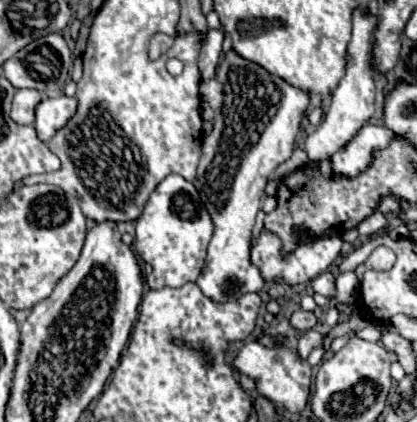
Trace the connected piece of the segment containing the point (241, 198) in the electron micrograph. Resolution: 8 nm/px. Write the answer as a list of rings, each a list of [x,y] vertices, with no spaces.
[[[230,50],[222,56],[216,76],[202,80],[200,98],[214,108],[216,116],[212,134],[202,140],[202,158],[194,186],[216,230],[208,246],[206,266],[196,284],[210,300],[232,302],[248,292],[260,292],[264,286],[262,274],[250,262],[252,228],[270,174],[294,150],[308,94]]]

